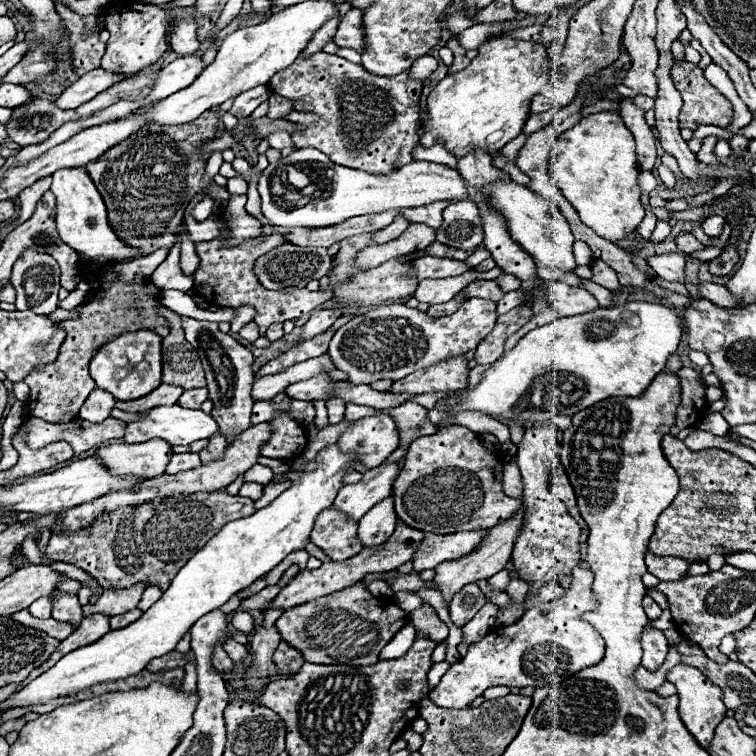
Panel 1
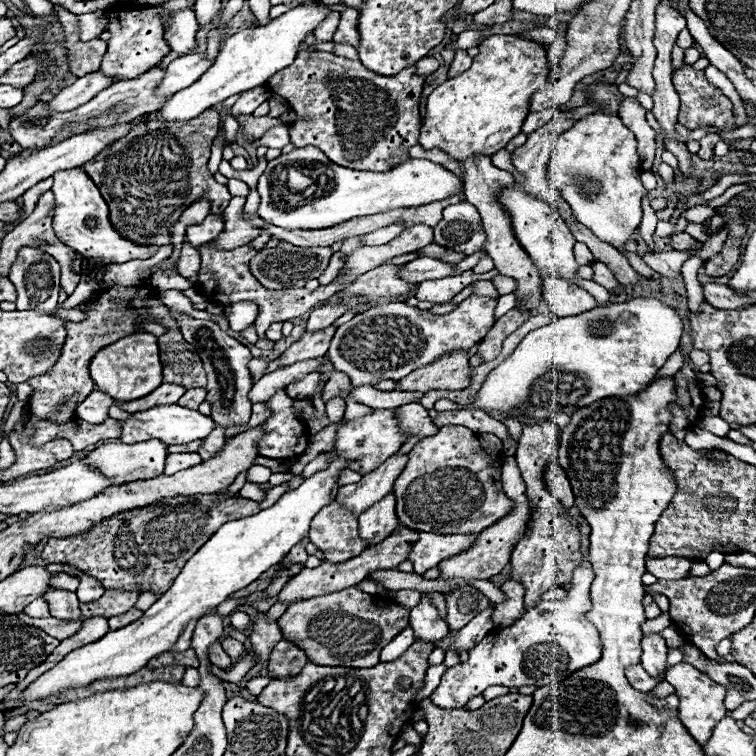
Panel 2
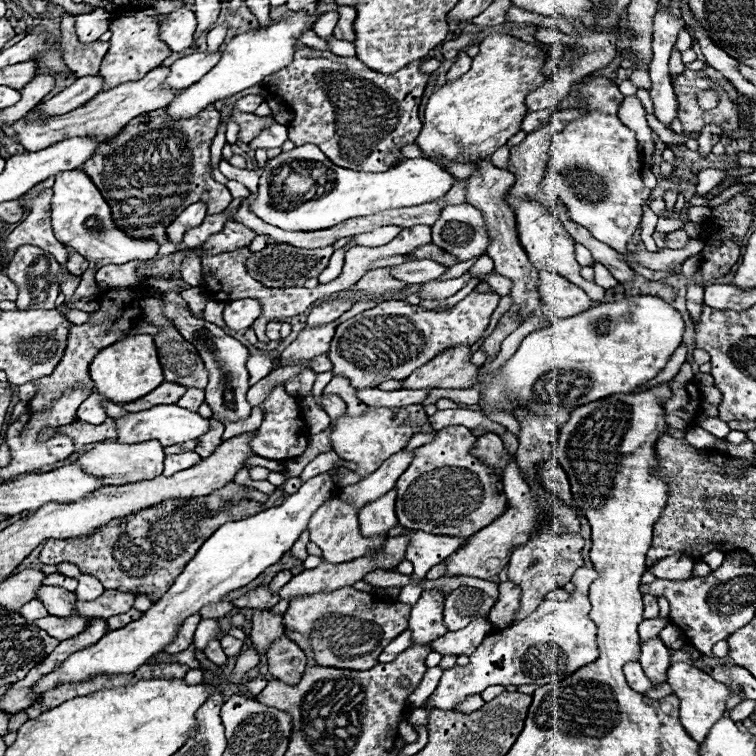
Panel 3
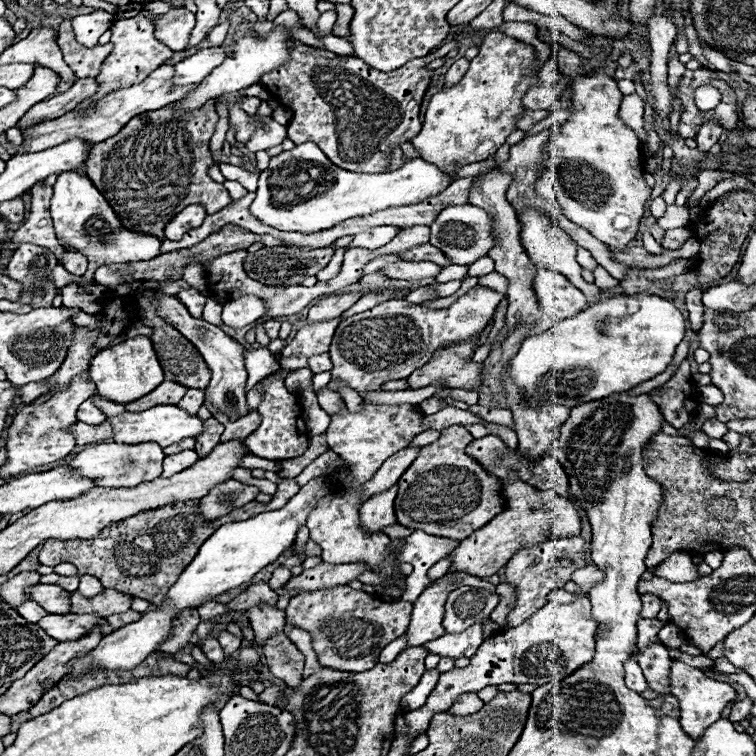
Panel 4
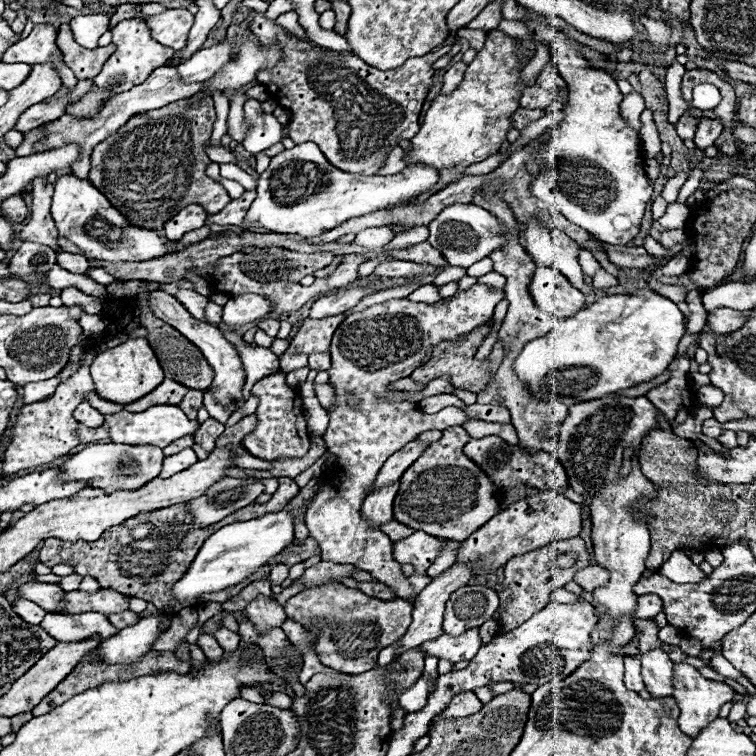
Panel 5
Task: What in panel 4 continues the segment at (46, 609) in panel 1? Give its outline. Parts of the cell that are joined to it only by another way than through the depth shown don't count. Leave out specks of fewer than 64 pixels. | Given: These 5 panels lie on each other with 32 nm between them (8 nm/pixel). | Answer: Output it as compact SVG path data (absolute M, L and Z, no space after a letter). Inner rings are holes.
M26 600L26 602L20 604L16 610L18 610L18 614L20 614L22 618L26 618L26 620L32 622L32 624L36 624L40 618L46 616L46 610L44 610L38 602L34 602L34 600Z

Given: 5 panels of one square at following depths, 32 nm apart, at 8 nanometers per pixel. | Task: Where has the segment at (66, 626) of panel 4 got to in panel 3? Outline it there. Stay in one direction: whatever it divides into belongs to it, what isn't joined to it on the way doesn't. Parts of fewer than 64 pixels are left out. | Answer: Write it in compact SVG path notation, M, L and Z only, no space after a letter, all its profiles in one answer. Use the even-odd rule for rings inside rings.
M46 616L42 620L32 622L34 626L40 626L42 630L46 630L48 634L52 634L52 638L64 640L64 638L74 638L76 634L80 634L80 630L84 630L84 626L88 624L90 618L86 616L76 616L76 618L58 618L58 616Z

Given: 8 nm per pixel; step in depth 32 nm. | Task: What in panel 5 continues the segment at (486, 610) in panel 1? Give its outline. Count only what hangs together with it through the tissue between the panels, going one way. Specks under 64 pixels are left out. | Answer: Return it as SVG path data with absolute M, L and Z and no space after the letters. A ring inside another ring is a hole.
M472 628L460 636L442 634L436 640L424 642L420 646L420 650L424 650L426 656L438 656L438 658L444 658L450 662L458 662L458 660L472 660L480 646L482 646L480 628Z

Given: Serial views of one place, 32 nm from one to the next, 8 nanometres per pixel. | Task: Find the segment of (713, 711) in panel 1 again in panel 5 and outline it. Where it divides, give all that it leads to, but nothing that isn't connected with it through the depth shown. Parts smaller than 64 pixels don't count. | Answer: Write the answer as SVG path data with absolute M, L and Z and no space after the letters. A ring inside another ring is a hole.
M674 664L674 698L680 706L680 718L678 718L678 726L684 734L696 738L700 734L700 730L704 726L708 726L708 722L714 722L720 714L722 704L730 702L734 698L734 688L730 688L724 682L714 682L704 678L694 666L688 664Z

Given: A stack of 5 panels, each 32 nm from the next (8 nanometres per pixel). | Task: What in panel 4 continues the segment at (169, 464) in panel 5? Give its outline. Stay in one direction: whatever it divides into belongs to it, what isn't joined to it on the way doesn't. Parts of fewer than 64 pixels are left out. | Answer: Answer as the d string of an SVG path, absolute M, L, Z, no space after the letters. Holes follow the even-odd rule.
M182 450L178 454L172 454L172 456L166 456L164 458L164 472L162 476L164 478L170 478L172 474L180 472L180 470L186 470L188 466L196 464L200 460L200 456L194 452L194 450Z

